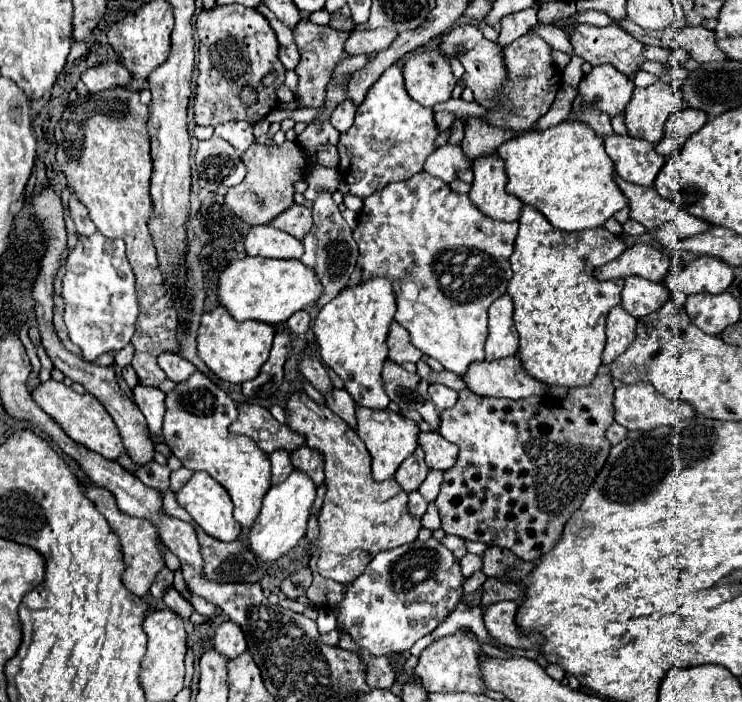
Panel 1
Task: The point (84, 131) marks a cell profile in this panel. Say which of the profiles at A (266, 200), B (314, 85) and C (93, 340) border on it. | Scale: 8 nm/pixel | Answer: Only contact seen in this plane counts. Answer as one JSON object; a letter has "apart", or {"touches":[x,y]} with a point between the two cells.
{"A":"apart","B":"apart","C":{"touches":[133,273]}}

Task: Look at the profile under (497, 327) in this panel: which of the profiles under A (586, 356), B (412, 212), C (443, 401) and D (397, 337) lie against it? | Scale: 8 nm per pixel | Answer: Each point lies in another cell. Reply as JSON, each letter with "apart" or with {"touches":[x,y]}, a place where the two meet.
{"A":{"touches":[513,321]},"B":{"touches":[487,324]},"C":"apart","D":"apart"}

